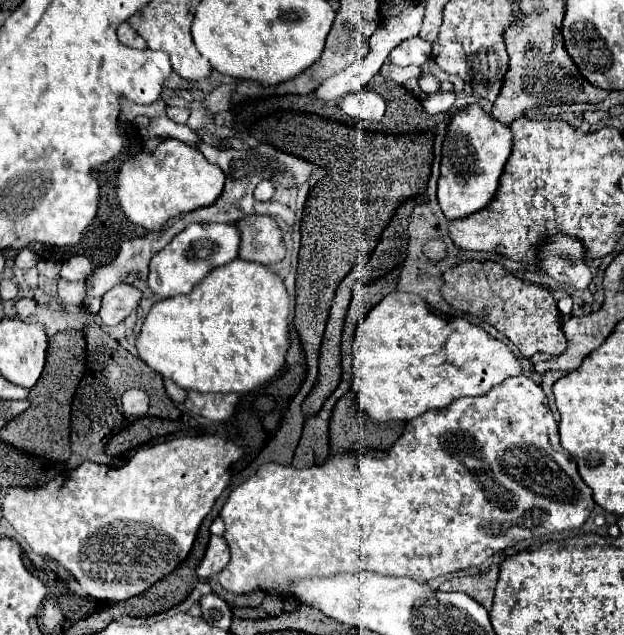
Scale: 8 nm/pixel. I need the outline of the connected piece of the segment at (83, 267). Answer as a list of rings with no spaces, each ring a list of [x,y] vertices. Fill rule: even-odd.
[[[77,255],[77,257],[71,257],[63,263],[59,277],[67,279],[67,281],[85,281],[91,275],[91,271],[93,271],[91,261],[87,257]]]

